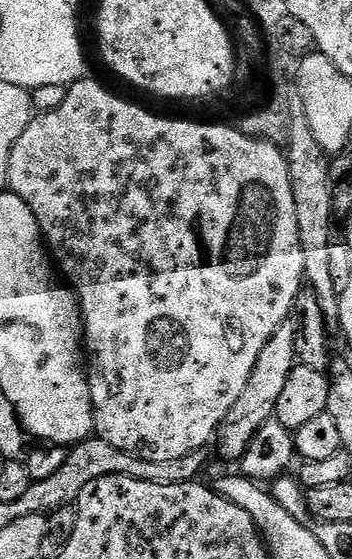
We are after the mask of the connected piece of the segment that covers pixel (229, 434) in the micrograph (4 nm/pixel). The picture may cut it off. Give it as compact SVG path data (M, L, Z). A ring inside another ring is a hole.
M289 319L282 322L266 347L262 347L262 355L258 355L258 363L254 363L254 371L246 383L246 391L238 395L238 403L234 403L234 407L230 407L230 411L220 421L220 428L216 430L214 438L214 450L222 460L239 462L246 447L250 447L250 439L254 439L258 427L262 427L262 423L266 423L275 414L278 398L286 388L286 379L290 379L290 371L297 363L296 322Z

